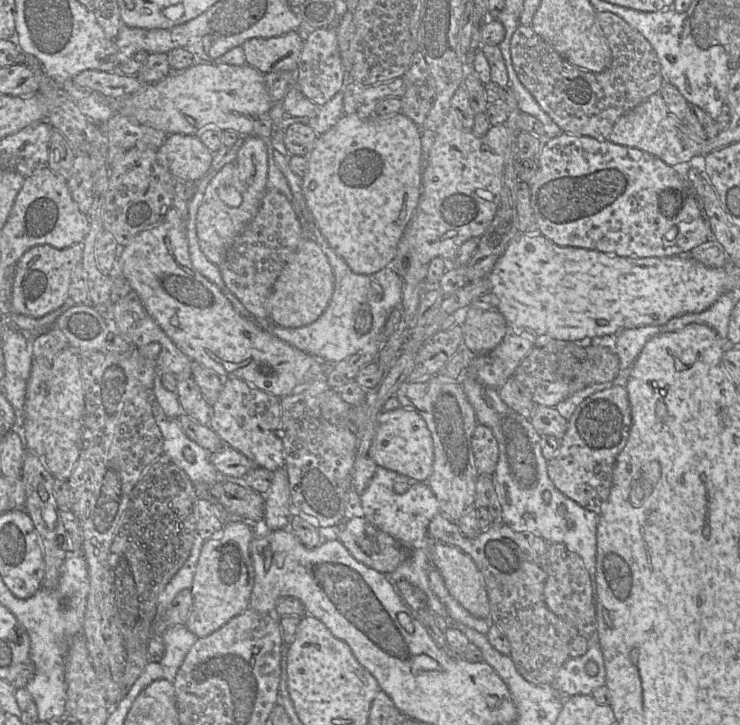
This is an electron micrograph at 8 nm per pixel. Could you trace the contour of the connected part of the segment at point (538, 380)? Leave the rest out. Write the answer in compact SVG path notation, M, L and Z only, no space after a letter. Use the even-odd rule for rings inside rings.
M552 340L544 347L534 346L522 359L514 378L535 405L556 406L588 386L612 382L620 371L620 360L612 347L592 341Z

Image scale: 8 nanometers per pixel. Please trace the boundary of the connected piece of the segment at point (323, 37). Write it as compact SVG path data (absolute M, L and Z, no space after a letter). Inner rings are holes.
M334 27L317 28L304 36L304 44L297 69L297 87L302 94L319 107L342 91L347 82L346 72Z

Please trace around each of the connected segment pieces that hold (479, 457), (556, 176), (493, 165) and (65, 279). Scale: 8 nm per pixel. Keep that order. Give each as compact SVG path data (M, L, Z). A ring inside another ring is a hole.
M477 424L472 436L472 447L479 474L493 477L498 463L499 448L489 427Z
M563 132L557 137L543 140L539 168L528 182L528 186L531 206L539 226L538 233L559 246L582 247L621 257L670 257L689 253L693 248L713 239L710 223L703 213L691 184L684 178L683 168L675 169L661 159L637 148L614 144L608 140L597 140L589 136L575 136Z
M450 107L449 113L446 116L444 122L437 129L434 143L429 152L428 163L422 172L421 194L420 194L418 205L398 243L396 256L391 264L391 267L402 279L402 283L403 281L409 284L419 284L419 283L425 282L428 264L434 257L441 257L448 262L454 257L459 247L466 240L471 238L480 238L484 234L484 232L492 222L500 202L500 194L501 194L501 189L503 184L505 157L506 157L506 151L509 146L509 141L510 141L509 131L505 126L505 124L491 126L483 137L480 137L480 138L476 137L472 133L472 131L463 129L461 121L460 120L458 121L458 115L455 109Z
M82 243L64 249L57 249L47 244L28 249L16 266L11 310L22 315L40 318L61 307L69 297L72 271L81 262L82 255Z

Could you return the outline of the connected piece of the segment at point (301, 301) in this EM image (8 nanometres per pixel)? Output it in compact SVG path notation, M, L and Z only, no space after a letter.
M303 238L275 281L266 301L269 319L284 328L309 325L327 308L333 291L334 275L326 255L315 242Z

